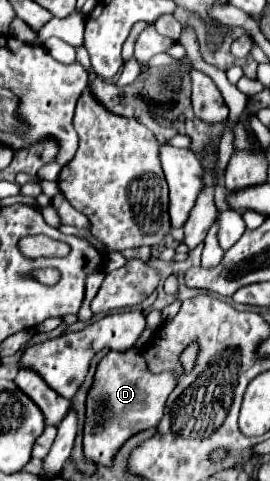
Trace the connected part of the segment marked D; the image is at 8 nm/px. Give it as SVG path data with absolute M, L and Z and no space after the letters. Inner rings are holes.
M139 350L109 352L97 366L95 382L87 396L87 418L83 428L85 456L95 464L111 464L117 448L133 434L145 428L155 428L163 416L165 400L175 388L175 378L169 374L153 376L145 370L145 360Z

